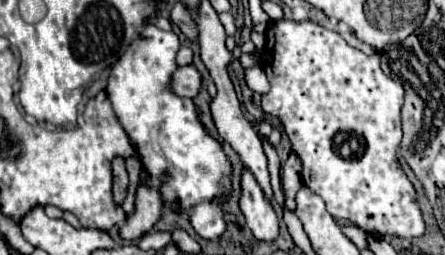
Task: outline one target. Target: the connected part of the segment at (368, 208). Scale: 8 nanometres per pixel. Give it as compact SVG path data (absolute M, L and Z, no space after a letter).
M279 20L267 30L261 68L271 84L271 90L261 98L263 114L275 118L283 126L293 152L301 160L303 184L323 198L327 212L335 220L349 220L367 234L397 234L403 238L423 234L425 222L415 202L415 190L397 160L397 146L403 136L399 118L403 86L383 74L379 56L367 56L351 48L337 32L311 20Z

